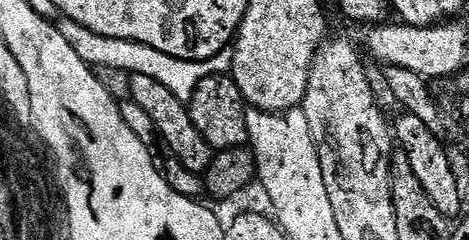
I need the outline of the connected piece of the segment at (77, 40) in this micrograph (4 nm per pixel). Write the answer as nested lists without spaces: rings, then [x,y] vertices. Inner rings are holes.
[[[65,16],[58,18],[56,25],[58,31],[64,36],[64,40],[68,40],[68,44],[72,44],[72,48],[76,48],[76,56],[80,56],[80,60],[84,60],[87,66],[91,68],[98,66],[127,67],[131,74],[152,76],[152,80],[156,80],[156,84],[164,84],[164,88],[168,88],[168,92],[172,92],[172,96],[176,96],[176,100],[187,104],[192,100],[192,92],[196,92],[200,80],[208,80],[208,76],[217,74],[230,74],[234,69],[234,52],[230,48],[216,52],[216,56],[212,56],[208,60],[180,60],[176,56],[168,56],[168,52],[160,52],[148,44],[119,38],[105,38]]]

